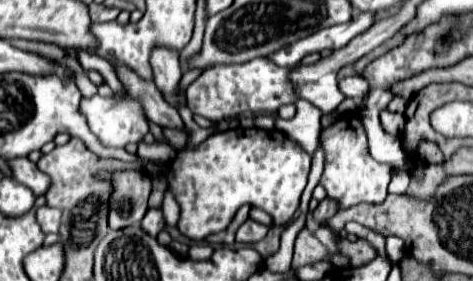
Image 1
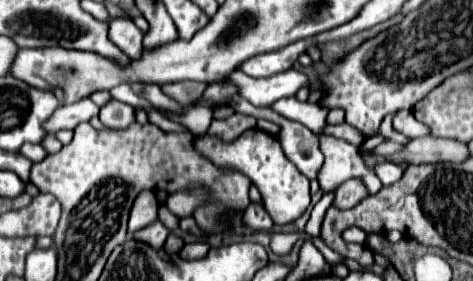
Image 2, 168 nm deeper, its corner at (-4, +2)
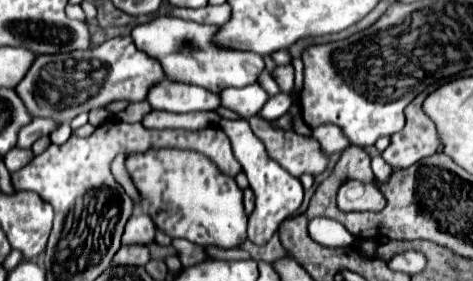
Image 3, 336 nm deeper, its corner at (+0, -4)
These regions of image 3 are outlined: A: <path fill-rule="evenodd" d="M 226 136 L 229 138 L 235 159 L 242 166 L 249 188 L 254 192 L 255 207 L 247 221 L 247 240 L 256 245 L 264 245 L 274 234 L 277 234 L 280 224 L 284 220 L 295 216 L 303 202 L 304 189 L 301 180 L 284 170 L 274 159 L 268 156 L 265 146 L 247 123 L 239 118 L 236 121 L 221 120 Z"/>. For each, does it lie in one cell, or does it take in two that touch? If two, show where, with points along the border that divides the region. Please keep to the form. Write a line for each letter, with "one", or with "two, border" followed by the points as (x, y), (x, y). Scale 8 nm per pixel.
A: one

